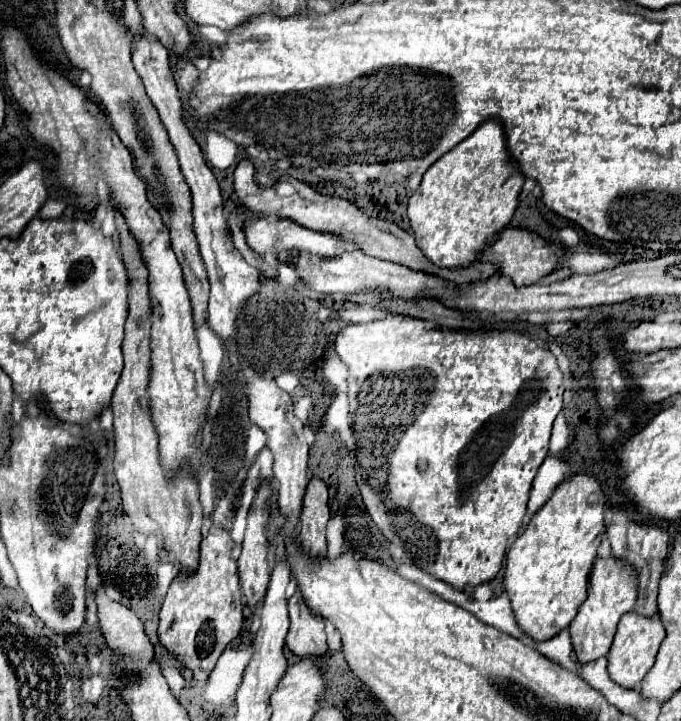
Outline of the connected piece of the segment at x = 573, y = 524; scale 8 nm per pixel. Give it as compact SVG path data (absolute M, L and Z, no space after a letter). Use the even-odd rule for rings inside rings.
M572 474L560 482L548 502L532 514L524 534L506 554L504 586L516 622L534 640L548 640L566 628L586 598L588 578L604 534L604 492L594 476Z

